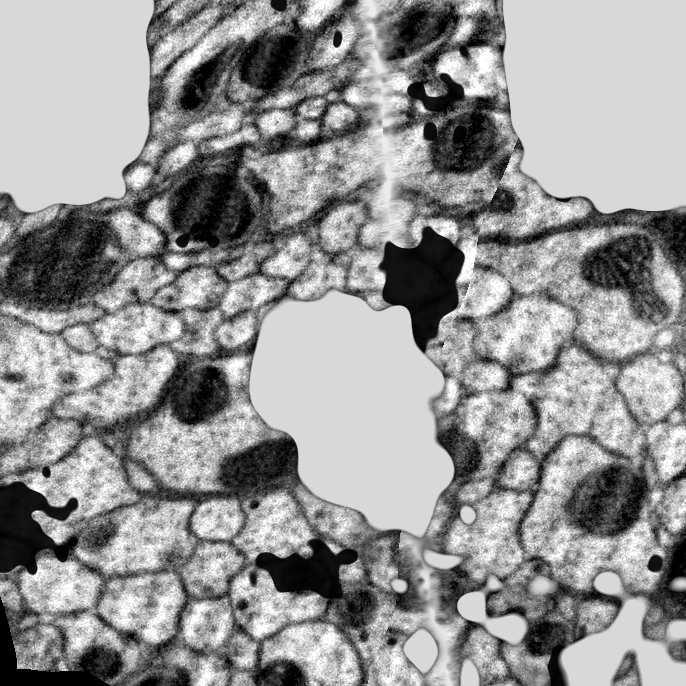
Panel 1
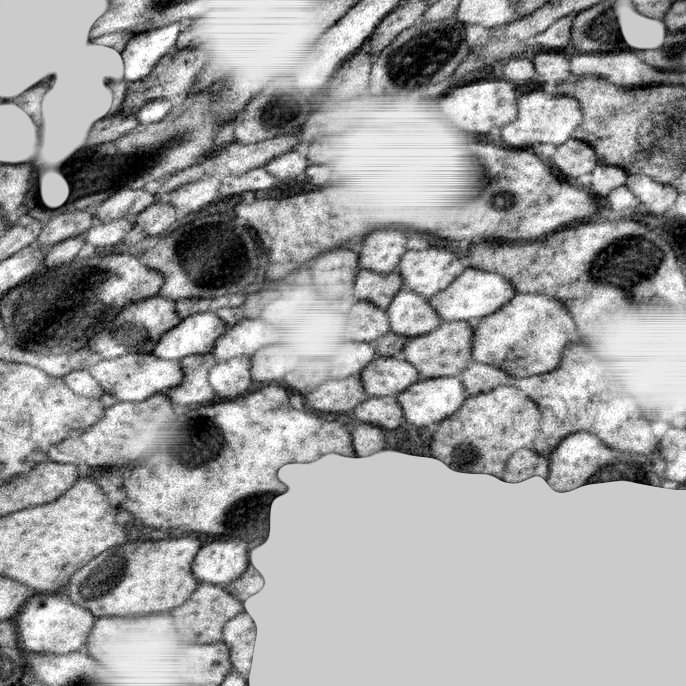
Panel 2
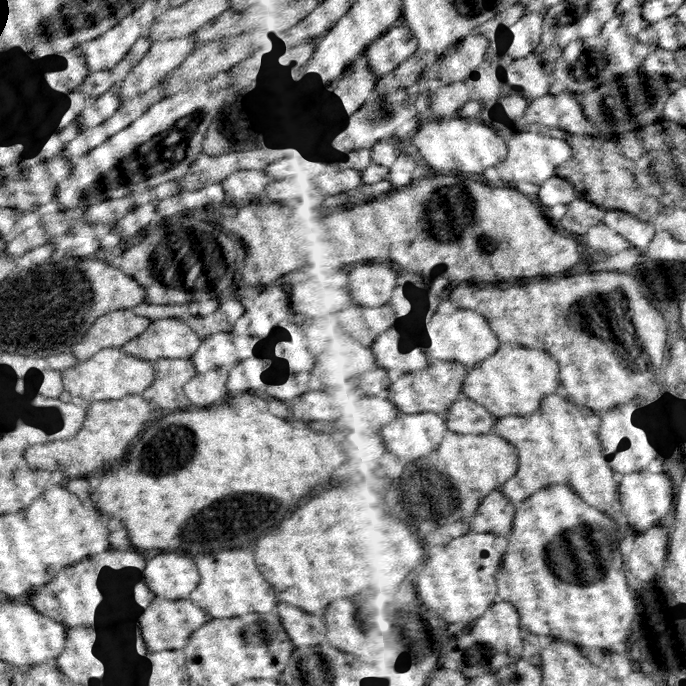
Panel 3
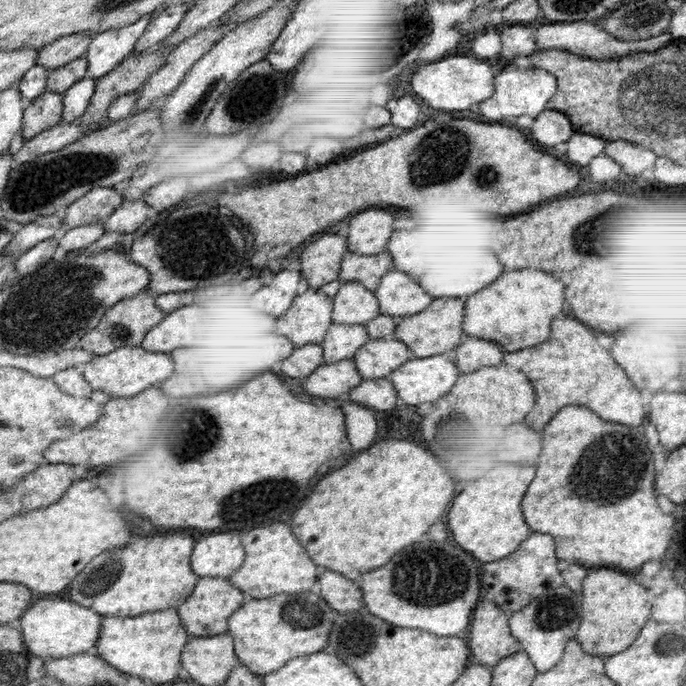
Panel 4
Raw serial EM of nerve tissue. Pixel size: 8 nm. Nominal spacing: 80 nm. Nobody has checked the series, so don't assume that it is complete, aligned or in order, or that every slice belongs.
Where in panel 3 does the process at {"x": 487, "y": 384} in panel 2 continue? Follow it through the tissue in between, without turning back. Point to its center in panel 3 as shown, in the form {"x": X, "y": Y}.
{"x": 464, "y": 417}

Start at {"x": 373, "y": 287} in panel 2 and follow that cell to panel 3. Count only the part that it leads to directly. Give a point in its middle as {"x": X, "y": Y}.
{"x": 368, "y": 324}

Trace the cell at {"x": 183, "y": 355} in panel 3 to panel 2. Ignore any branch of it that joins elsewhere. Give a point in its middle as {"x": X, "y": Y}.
{"x": 195, "y": 336}

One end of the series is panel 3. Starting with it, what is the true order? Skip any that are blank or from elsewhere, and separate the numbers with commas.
3, 1, 4, 2

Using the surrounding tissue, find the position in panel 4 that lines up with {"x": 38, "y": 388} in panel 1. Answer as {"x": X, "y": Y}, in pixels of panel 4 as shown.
{"x": 35, "y": 435}

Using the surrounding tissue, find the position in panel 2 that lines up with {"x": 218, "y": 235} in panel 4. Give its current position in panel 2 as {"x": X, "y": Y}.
{"x": 240, "y": 244}

